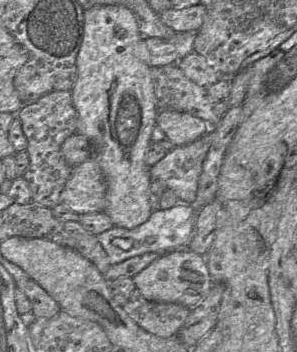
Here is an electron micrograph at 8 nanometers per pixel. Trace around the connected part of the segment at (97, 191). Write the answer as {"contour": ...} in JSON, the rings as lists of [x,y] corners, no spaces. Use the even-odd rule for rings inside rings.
{"contour":[[[95,157],[72,167],[72,172],[60,194],[60,203],[79,215],[104,211],[106,182]]]}

